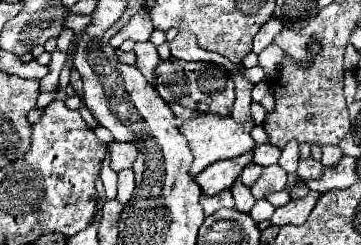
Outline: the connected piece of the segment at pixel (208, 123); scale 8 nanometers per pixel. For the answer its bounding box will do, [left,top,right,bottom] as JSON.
[180,115,256,177]

